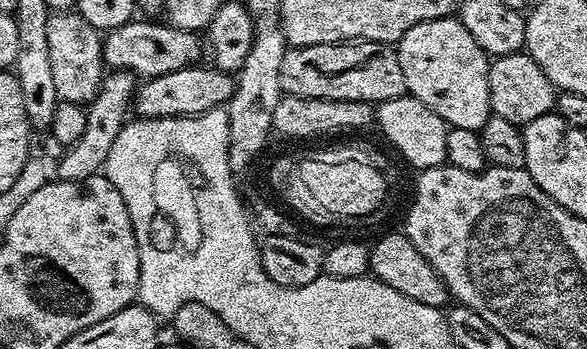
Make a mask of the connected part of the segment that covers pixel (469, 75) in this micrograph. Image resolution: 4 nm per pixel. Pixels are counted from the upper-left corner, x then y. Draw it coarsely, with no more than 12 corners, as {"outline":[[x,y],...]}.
{"outline":[[456,17],[396,45],[406,90],[451,128],[490,118],[490,59]]}

